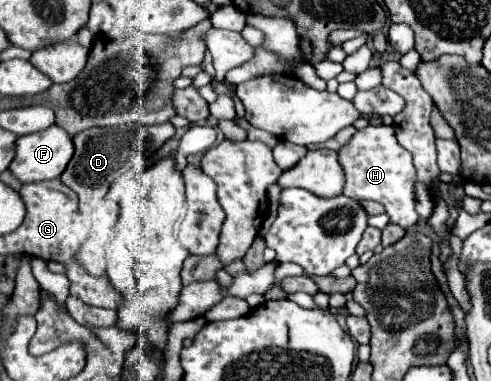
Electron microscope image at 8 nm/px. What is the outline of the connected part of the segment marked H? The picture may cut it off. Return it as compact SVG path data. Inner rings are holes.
M373 126L359 130L341 150L339 160L345 170L345 190L343 194L355 200L375 200L381 202L391 216L393 224L399 224L405 230L411 230L419 222L415 210L415 166L411 154L399 146L395 140L395 130L391 126Z

